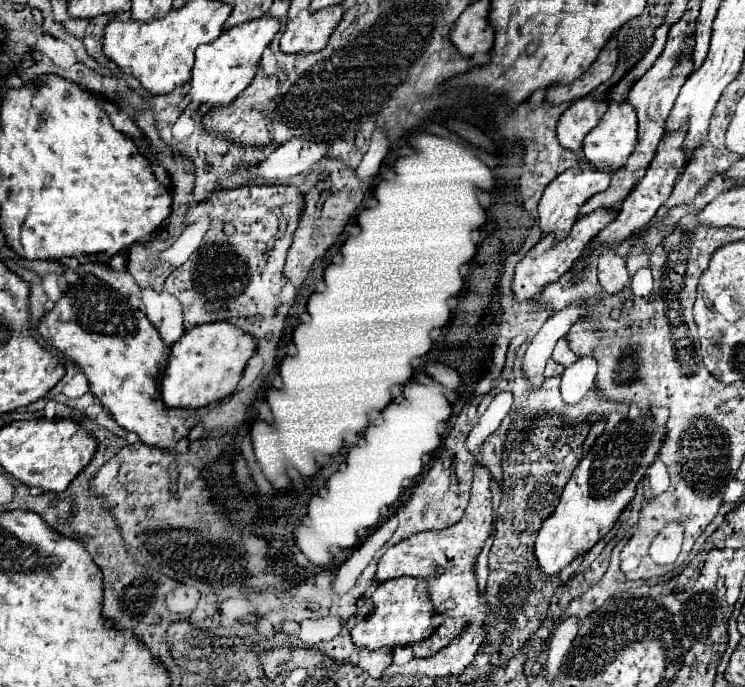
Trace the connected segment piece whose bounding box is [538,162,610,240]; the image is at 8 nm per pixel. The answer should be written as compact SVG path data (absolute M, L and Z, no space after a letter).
M582 162L580 166L574 166L566 172L562 172L554 182L550 182L542 194L542 200L538 204L538 214L540 214L540 230L542 234L556 234L556 240L562 240L572 224L576 222L576 214L580 210L580 206L592 198L594 194L606 190L610 184L610 174L606 172L598 172L594 166L590 166L588 162Z

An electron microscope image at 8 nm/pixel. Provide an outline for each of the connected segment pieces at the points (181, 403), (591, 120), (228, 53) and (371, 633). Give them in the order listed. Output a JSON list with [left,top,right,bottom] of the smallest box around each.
[[160,322,256,410],[558,100,606,152],[186,16,280,110],[350,578,434,650]]

